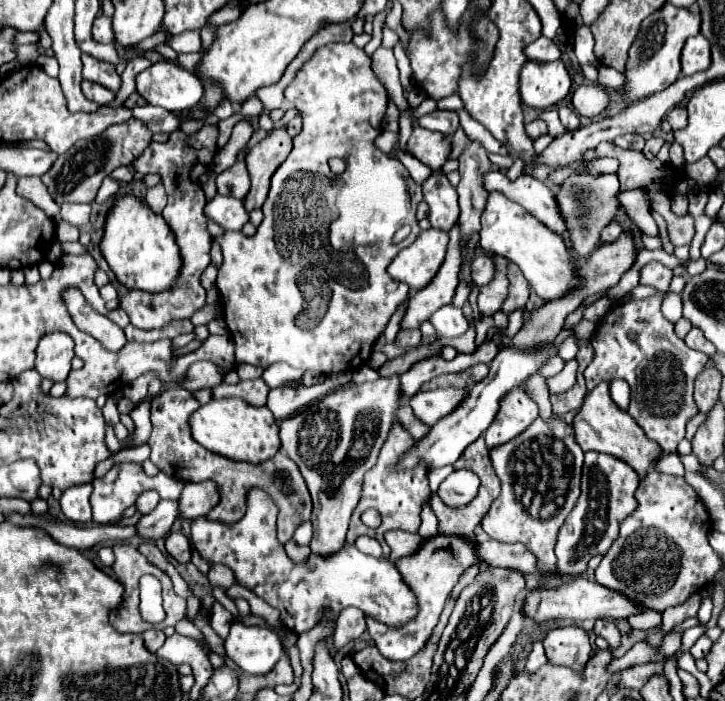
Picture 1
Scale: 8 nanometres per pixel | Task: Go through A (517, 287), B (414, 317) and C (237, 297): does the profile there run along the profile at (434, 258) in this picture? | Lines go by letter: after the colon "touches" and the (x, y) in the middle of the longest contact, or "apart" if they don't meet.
A: apart
B: touches (439, 266)
C: touches (392, 261)

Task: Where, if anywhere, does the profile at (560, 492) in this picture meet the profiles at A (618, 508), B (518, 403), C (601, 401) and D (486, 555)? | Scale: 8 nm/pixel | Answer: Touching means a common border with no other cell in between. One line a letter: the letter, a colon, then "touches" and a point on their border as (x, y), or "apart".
A: touches (569, 514)
B: touches (515, 437)
C: touches (577, 441)
D: touches (523, 545)

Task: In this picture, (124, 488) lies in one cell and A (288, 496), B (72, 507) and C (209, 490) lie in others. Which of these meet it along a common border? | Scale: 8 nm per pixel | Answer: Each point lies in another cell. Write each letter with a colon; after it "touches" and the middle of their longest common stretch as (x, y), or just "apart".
A: touches (172, 475)
B: touches (90, 503)
C: touches (181, 491)

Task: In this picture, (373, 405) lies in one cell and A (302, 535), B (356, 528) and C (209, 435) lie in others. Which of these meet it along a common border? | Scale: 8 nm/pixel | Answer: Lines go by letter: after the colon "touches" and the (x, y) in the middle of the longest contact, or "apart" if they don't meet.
A: touches (312, 532)
B: touches (363, 480)
C: touches (279, 435)

